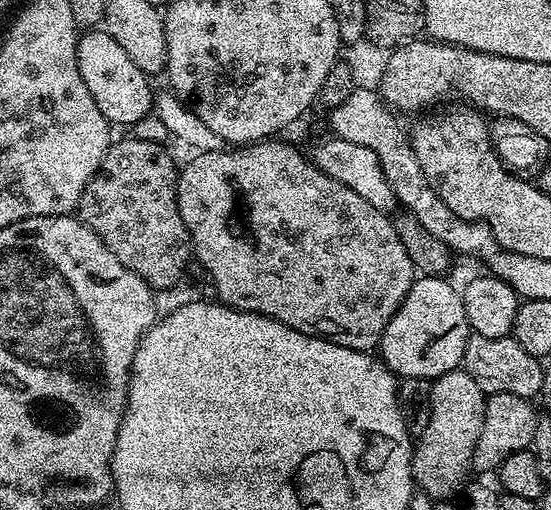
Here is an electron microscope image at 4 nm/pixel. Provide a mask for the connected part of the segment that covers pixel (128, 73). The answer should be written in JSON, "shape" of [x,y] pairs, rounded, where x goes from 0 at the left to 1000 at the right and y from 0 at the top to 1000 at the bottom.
{"shape":[[[154,59],[140,73],[140,127],[143,147],[158,176],[165,176],[165,192],[172,192],[172,208],[198,235],[200,245],[249,243],[263,225],[272,225],[279,210],[281,180],[270,175],[272,151],[230,108],[230,98],[201,75],[189,59]]]}

